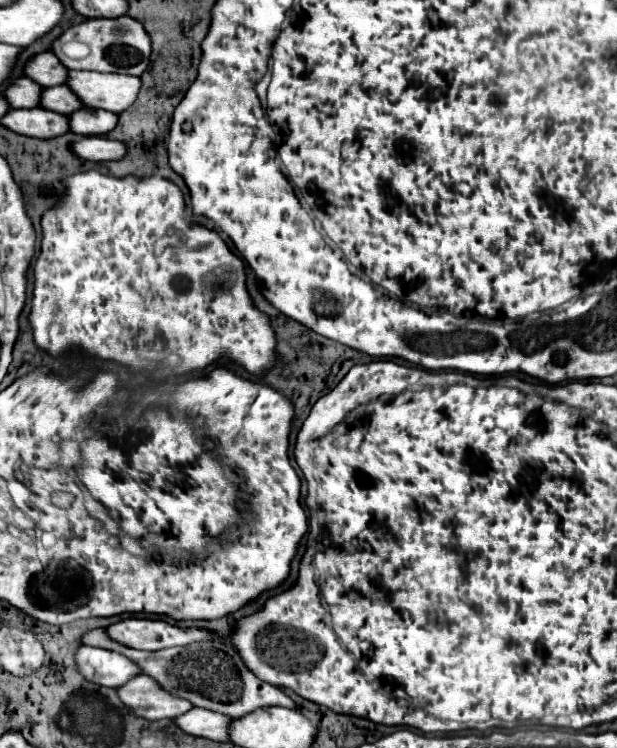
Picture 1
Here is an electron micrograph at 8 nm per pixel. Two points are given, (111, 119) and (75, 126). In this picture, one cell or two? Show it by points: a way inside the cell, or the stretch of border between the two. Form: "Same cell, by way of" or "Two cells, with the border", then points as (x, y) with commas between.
Same cell, by way of (93, 127)

